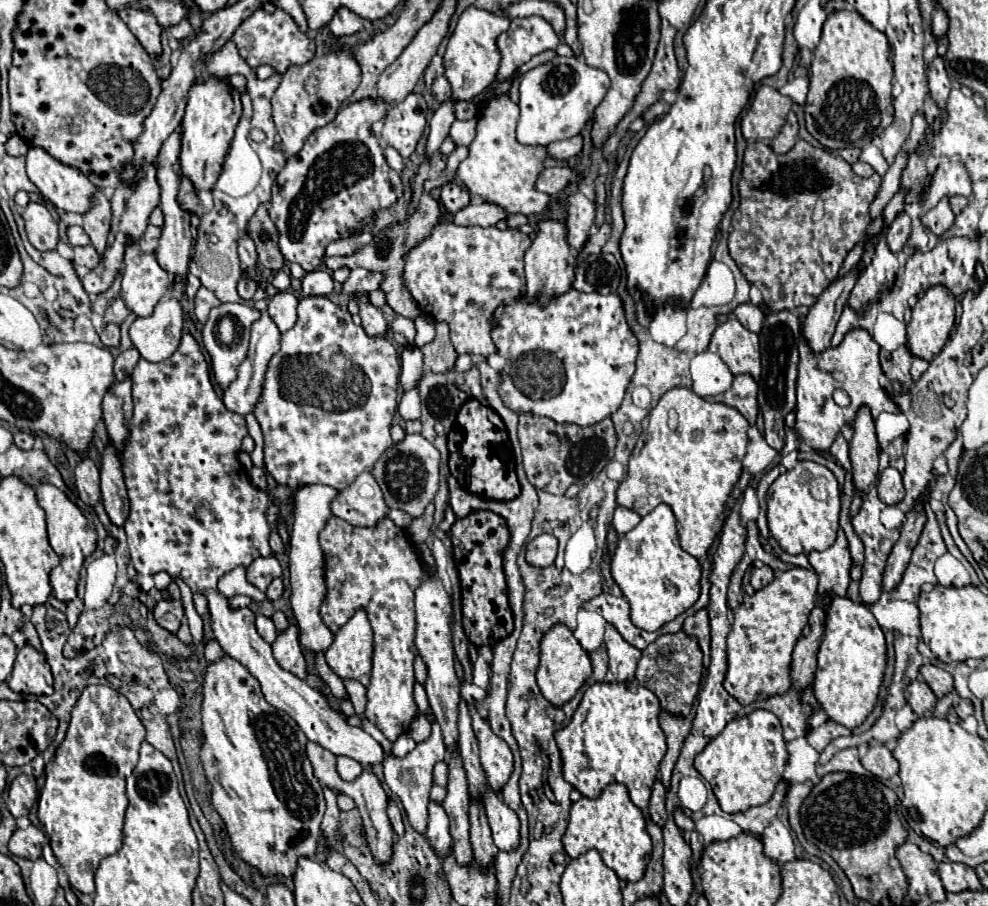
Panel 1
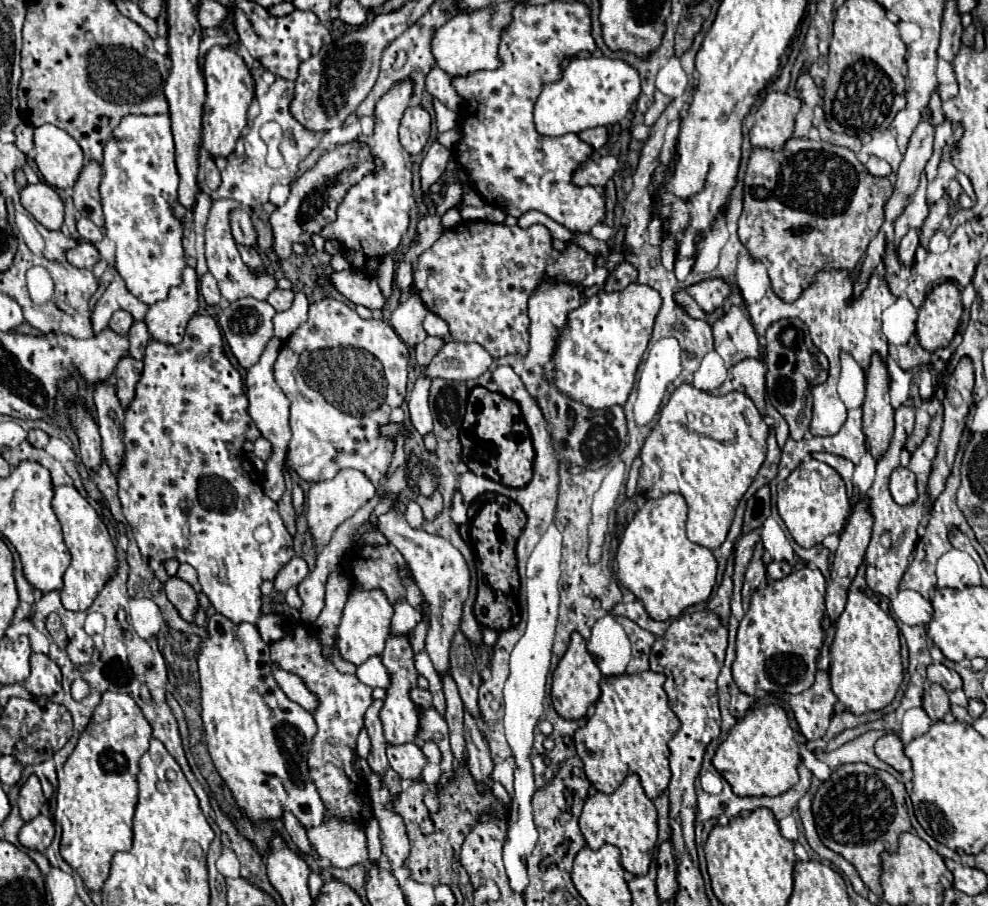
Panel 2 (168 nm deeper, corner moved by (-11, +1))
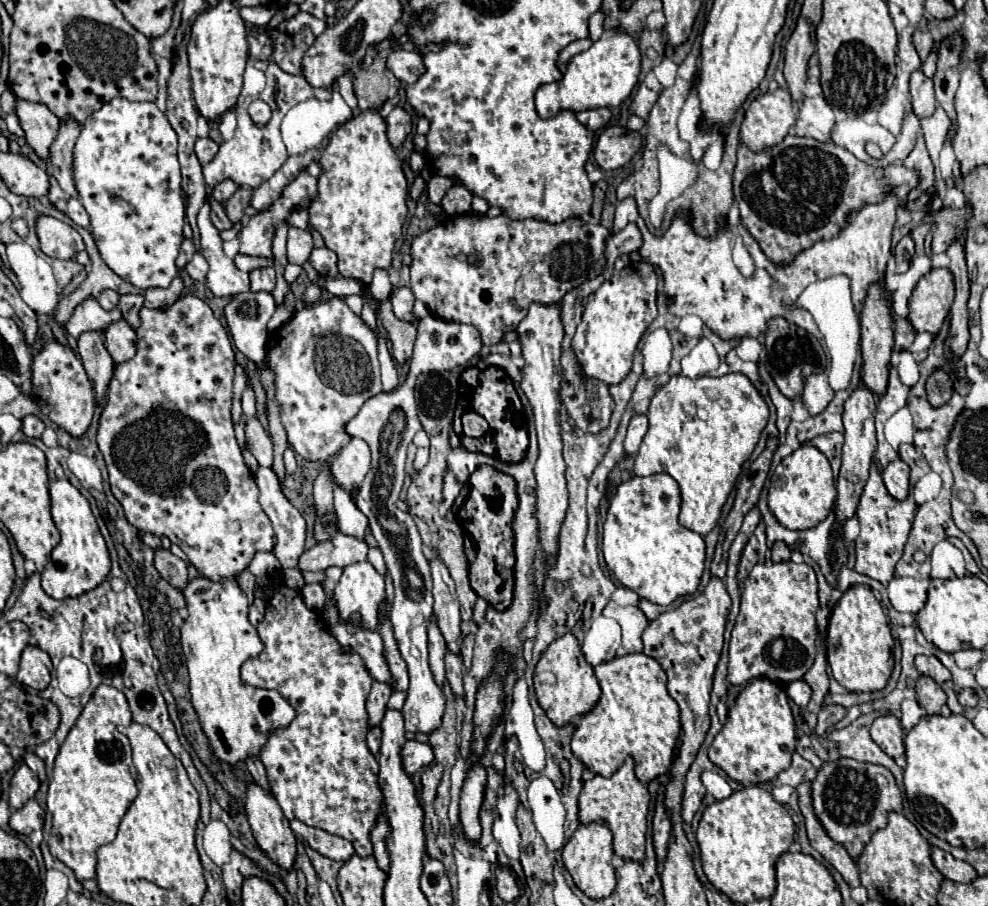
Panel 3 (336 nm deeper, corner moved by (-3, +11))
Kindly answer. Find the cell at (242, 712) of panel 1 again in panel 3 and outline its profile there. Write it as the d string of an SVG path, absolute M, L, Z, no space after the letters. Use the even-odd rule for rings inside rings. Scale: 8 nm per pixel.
M207 578L191 580L183 590L189 618L181 628L181 646L191 678L191 704L199 716L201 728L213 748L213 754L227 764L245 762L247 758L259 758L263 746L267 744L273 730L283 730L295 720L295 708L277 692L263 690L243 684L239 668L245 660L257 658L263 652L263 642L257 634L257 628L247 618L247 598L239 590L235 580L211 582Z

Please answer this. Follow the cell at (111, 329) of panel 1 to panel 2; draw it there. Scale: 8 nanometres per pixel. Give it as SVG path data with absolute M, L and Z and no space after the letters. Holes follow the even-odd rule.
M117 310L109 320L109 328L115 330L117 334L127 334L131 324L133 324L133 316L129 312L125 312L125 310Z

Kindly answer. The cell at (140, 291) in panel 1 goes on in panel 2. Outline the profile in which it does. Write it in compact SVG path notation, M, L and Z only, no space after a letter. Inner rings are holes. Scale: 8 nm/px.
M169 114L155 116L123 116L121 124L113 130L111 138L103 146L101 160L103 178L99 184L101 208L105 216L105 236L115 242L115 268L121 274L127 290L145 304L155 304L165 300L173 286L179 286L185 264L183 252L183 222L173 214L179 188L179 172L175 166L175 144L171 134Z

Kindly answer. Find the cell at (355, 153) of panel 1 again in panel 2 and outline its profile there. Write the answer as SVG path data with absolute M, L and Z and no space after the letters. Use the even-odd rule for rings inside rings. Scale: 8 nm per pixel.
M349 142L343 146L335 146L333 150L325 152L319 162L307 172L303 174L293 186L291 186L291 194L287 198L287 202L283 206L279 206L269 222L273 228L273 252L277 254L277 260L283 262L291 256L293 252L293 244L311 244L311 234L319 234L321 228L329 222L335 220L335 210L339 206L339 202L343 200L343 196L347 194L349 186L353 186L355 182L359 182L365 174L373 172L375 164L373 164L373 156L369 146L361 144L361 142Z

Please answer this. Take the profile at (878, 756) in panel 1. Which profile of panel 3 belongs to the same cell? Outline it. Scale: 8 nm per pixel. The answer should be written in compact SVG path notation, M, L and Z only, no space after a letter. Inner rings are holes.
M891 714L879 716L871 724L871 738L891 758L899 758L905 754L901 722L899 722L899 718L895 718Z

